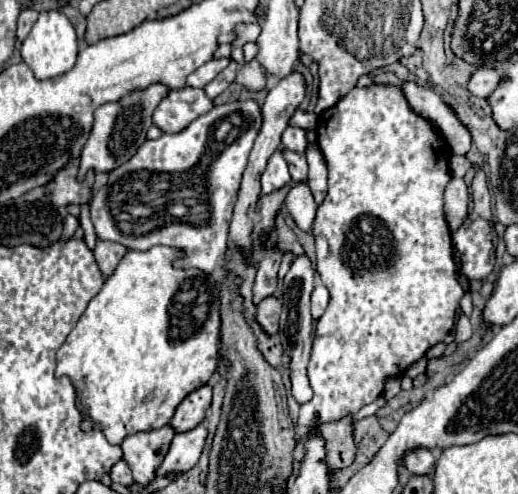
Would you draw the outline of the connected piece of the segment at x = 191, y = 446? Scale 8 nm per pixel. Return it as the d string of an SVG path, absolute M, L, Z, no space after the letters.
M200 423L192 431L174 435L170 451L156 473L162 475L164 471L180 471L180 473L190 471L202 455L202 449L206 445L206 437L208 437L208 429L204 423Z

